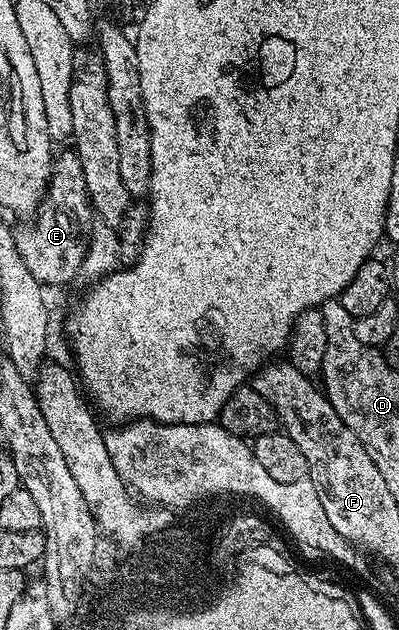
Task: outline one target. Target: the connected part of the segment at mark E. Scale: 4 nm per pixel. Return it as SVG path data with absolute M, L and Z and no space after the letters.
M69 148L62 154L60 151L56 155L53 163L53 174L49 177L49 189L45 191L41 209L37 211L30 222L33 222L30 226L25 226L22 230L16 231L17 247L19 248L19 256L23 256L23 264L27 264L31 276L35 276L35 280L39 280L42 286L46 288L67 285L80 272L85 257L90 257L89 239L95 225L93 205L89 203L87 184L83 180L83 164L79 160L76 149Z

